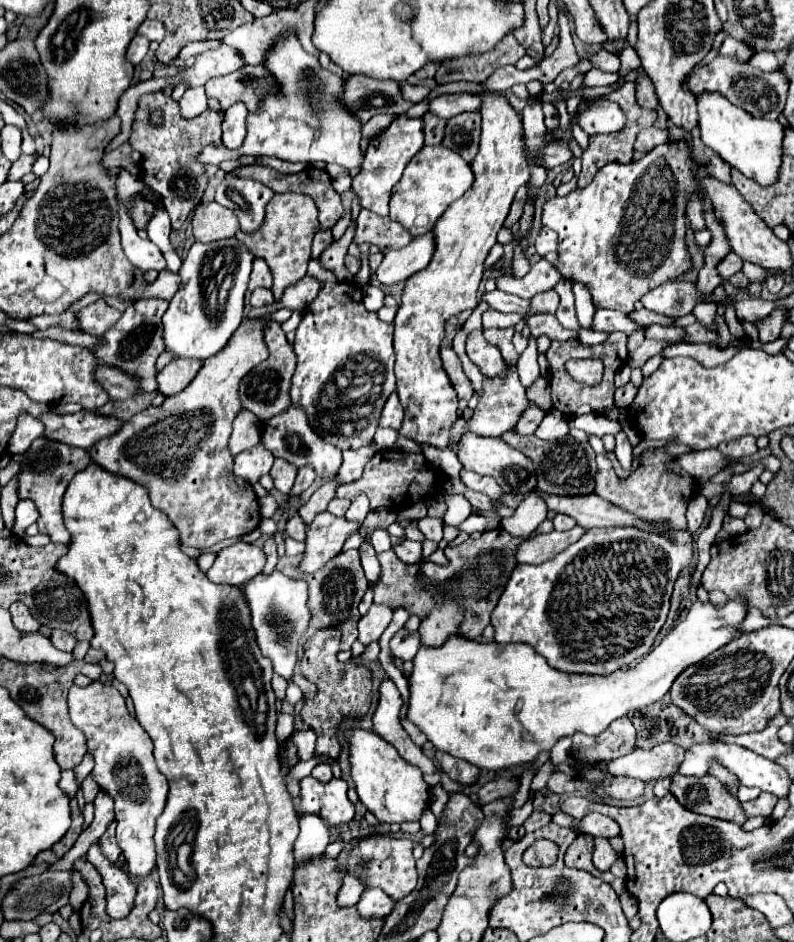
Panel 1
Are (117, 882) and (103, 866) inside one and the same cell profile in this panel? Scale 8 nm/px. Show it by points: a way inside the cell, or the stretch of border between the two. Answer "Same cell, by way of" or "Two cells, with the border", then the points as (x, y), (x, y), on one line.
Same cell, by way of (109, 875)

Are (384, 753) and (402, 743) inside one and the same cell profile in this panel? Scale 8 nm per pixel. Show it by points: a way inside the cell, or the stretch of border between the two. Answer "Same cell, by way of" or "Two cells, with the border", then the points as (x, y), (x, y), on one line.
Two cells, with the border (373, 731), (387, 741), (387, 743), (393, 745), (401, 757), (404, 757), (410, 764), (416, 765), (423, 772), (423, 777)

